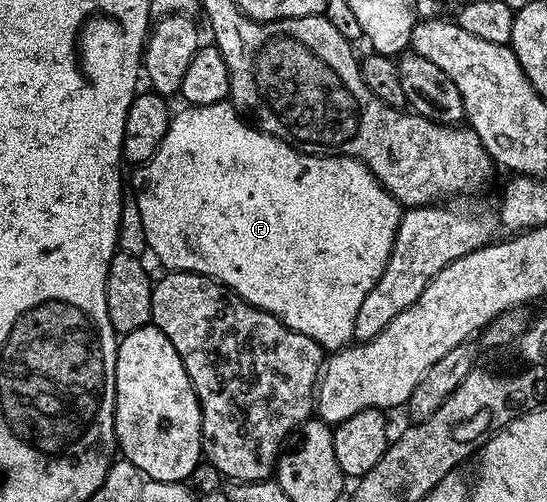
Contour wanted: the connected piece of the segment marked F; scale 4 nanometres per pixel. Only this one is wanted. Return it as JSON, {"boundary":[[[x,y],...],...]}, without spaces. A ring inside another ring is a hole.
{"boundary":[[[229,102],[199,108],[186,106],[183,109],[179,116],[177,113],[171,119],[168,134],[164,134],[164,142],[160,142],[156,154],[152,154],[148,163],[137,169],[134,196],[130,190],[123,191],[117,251],[141,257],[147,244],[151,254],[163,264],[163,269],[211,276],[232,289],[242,300],[275,316],[284,326],[300,334],[308,334],[308,338],[316,341],[327,353],[333,354],[347,347],[354,340],[356,314],[360,314],[360,306],[364,298],[368,298],[368,290],[376,286],[392,254],[394,235],[402,221],[403,205],[370,173],[368,166],[359,160],[354,160],[351,156],[310,156],[306,152],[299,152],[290,144],[269,136],[261,128],[247,122]]]}

